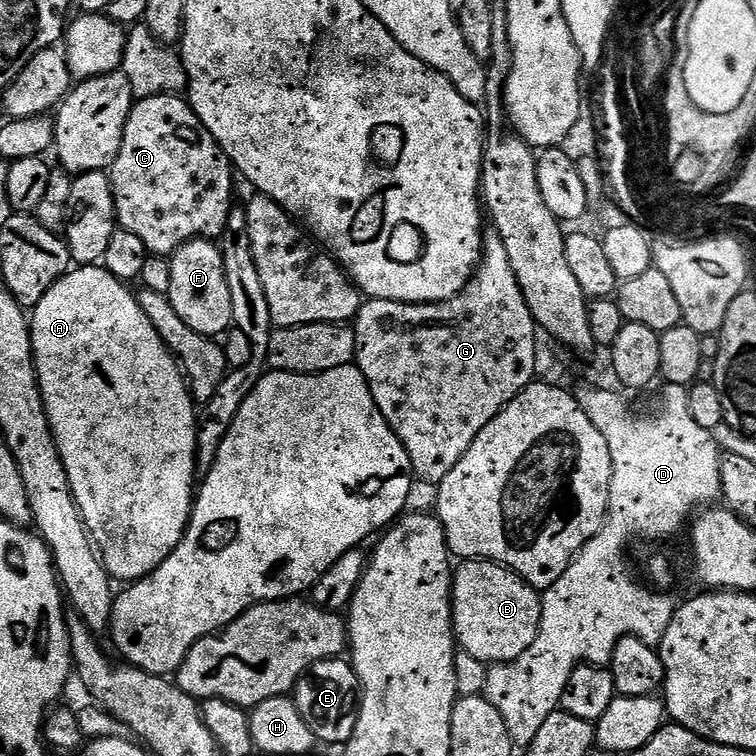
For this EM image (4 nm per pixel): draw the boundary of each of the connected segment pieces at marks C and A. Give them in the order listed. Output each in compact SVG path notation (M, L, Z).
M174 95L136 100L124 127L122 146L110 169L119 227L142 238L149 254L165 258L171 257L187 240L219 237L234 204L232 176L234 169L227 156L202 126L187 99Z
M76 266L73 267L58 282L54 282L54 286L50 286L50 290L46 290L46 294L42 298L42 302L38 302L38 306L31 309L30 327L32 330L32 359L36 361L36 381L40 384L40 393L44 399L44 409L48 415L50 422L50 430L56 439L56 445L60 451L62 458L62 466L66 466L66 478L70 478L70 490L74 494L74 502L78 506L78 510L84 519L84 525L88 531L88 536L99 555L100 561L104 563L104 568L113 581L135 582L142 579L143 576L150 575L158 566L162 566L162 562L166 562L166 558L170 558L170 554L178 546L178 542L182 542L184 531L188 529L188 519L192 517L192 506L194 503L194 489L198 484L198 467L196 465L196 429L198 419L198 408L192 399L192 391L188 389L188 381L176 359L172 355L172 351L162 342L162 338L158 334L158 330L154 330L154 322L150 322L150 318L146 318L146 310L142 310L139 299L134 295L125 281L114 278L114 274L110 274L102 266Z

